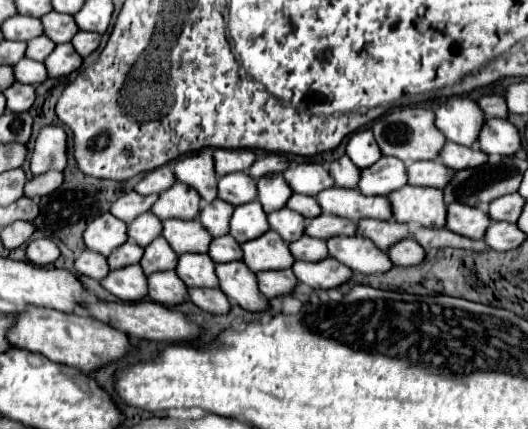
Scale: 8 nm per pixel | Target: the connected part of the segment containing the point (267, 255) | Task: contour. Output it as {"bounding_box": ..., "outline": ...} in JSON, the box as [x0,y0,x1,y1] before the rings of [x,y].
{"bounding_box":[241,229,293,273],"outline":[[[269,229],[261,237],[251,239],[241,245],[243,249],[243,263],[257,273],[267,269],[289,269],[293,265],[293,255],[289,253],[289,247],[279,235]]]}

